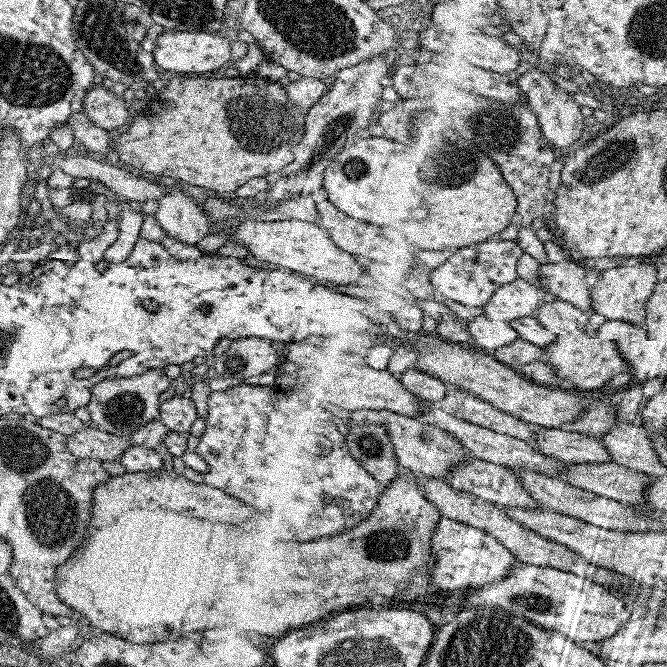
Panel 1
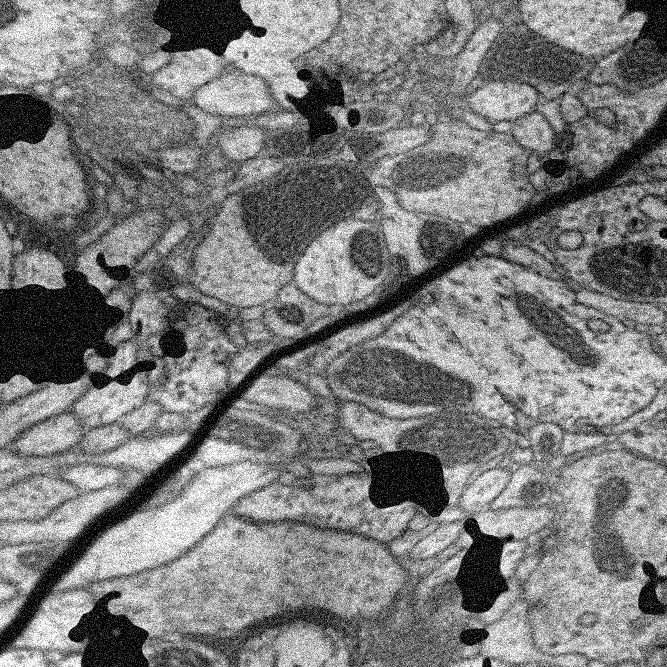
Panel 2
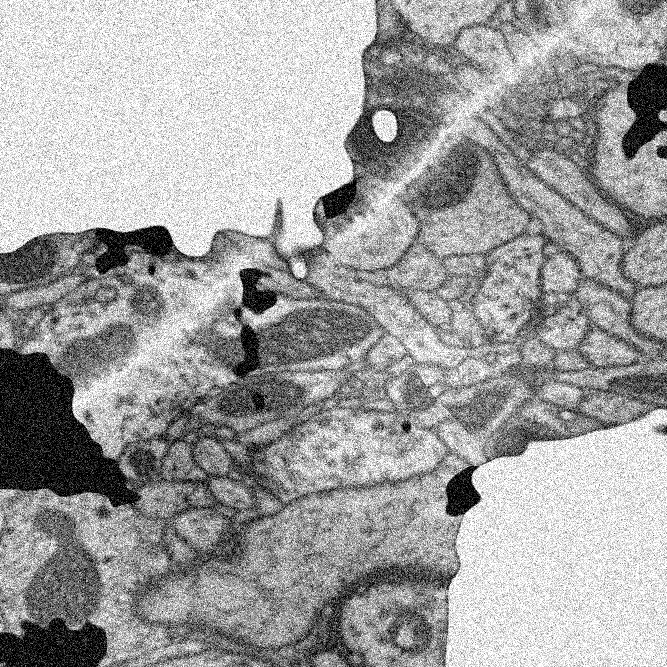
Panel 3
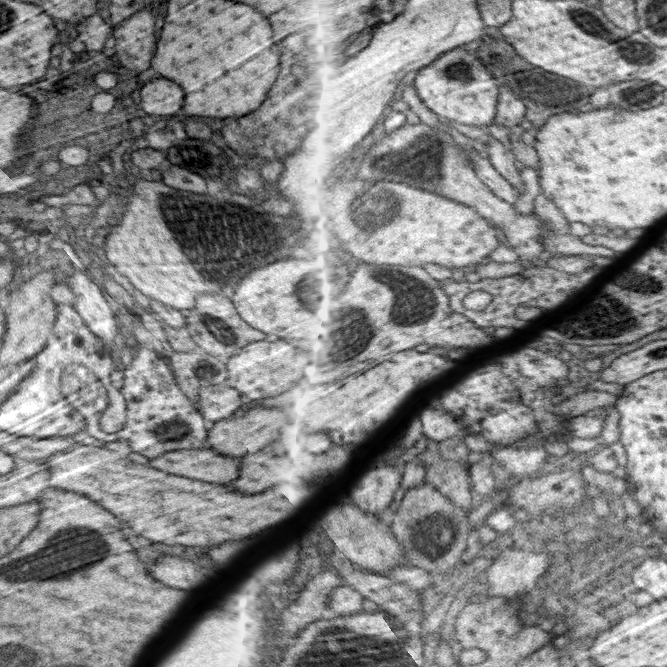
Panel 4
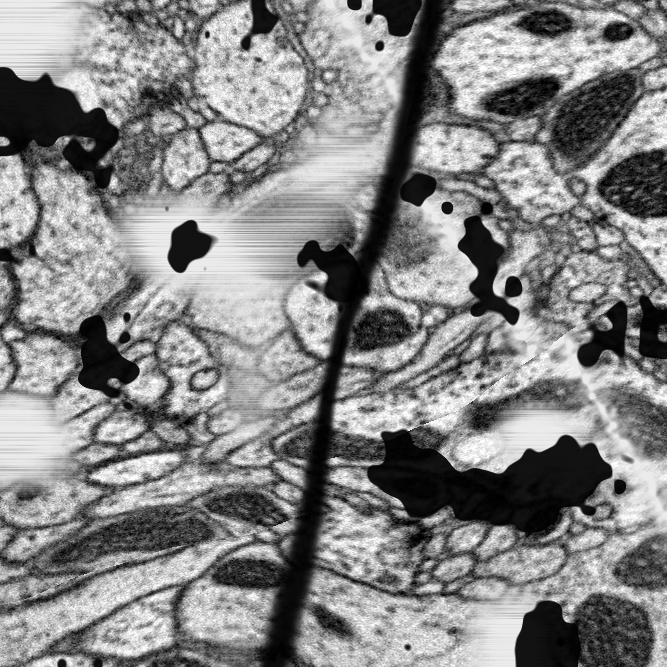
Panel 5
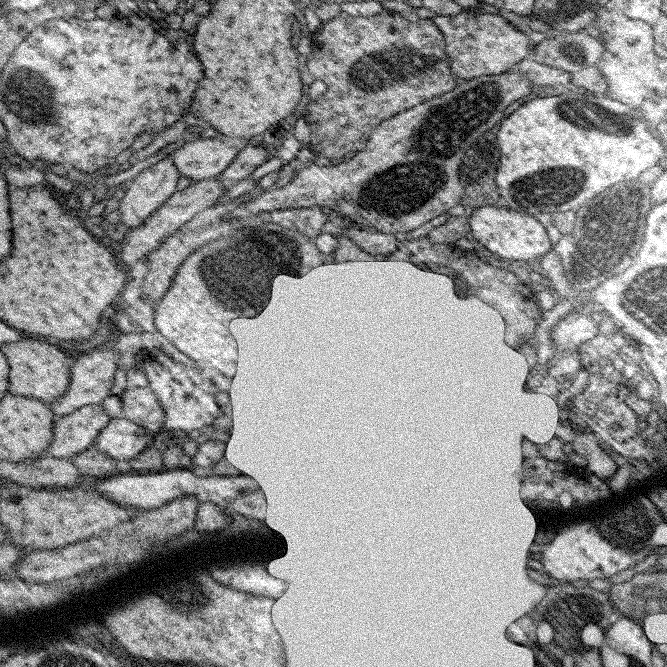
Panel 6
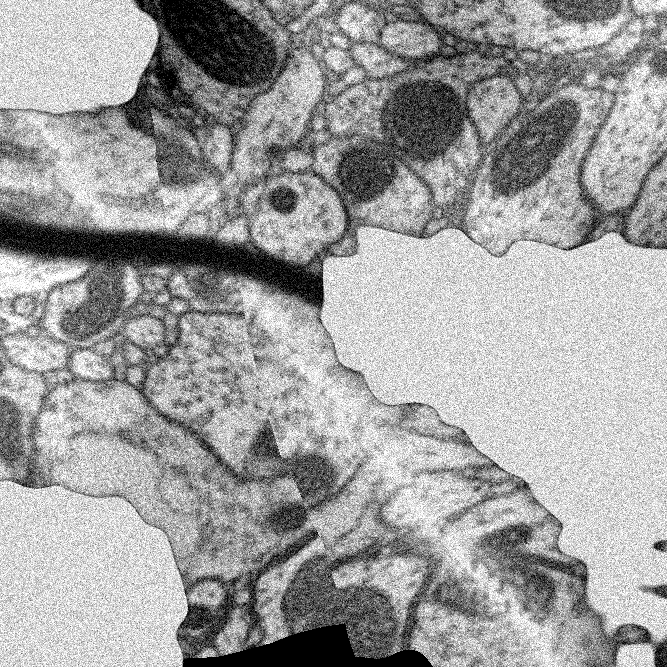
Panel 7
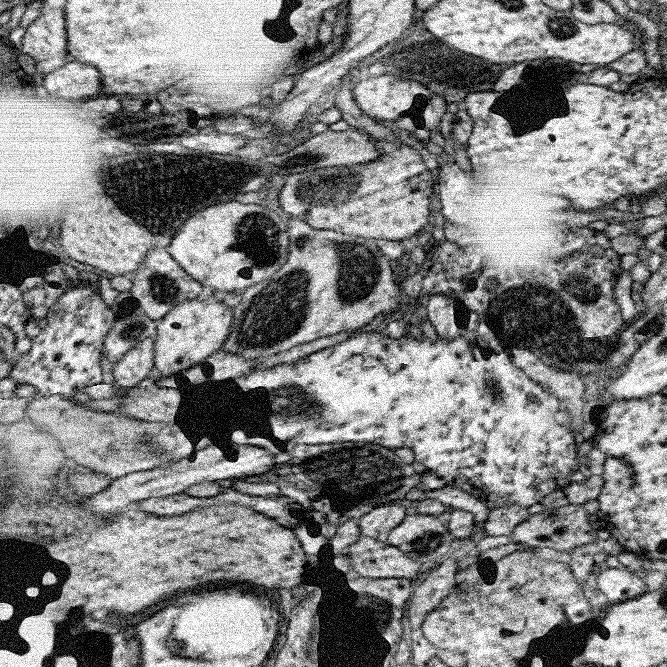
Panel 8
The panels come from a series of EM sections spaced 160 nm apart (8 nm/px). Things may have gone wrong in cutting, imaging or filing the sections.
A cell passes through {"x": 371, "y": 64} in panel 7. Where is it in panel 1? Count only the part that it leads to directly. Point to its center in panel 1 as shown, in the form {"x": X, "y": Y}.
{"x": 506, "y": 89}

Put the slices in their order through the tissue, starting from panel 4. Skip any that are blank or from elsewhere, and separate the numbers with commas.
4, 8, 2, 3, 5, 6, 1, 7

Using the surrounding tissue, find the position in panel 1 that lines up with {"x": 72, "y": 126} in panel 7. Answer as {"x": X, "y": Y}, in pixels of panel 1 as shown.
{"x": 181, "y": 137}

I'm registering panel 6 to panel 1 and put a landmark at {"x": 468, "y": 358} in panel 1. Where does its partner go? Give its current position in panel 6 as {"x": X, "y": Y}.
{"x": 154, "y": 485}

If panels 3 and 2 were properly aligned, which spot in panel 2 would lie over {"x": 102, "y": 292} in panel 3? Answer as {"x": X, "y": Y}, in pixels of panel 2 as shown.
{"x": 571, "y": 305}

